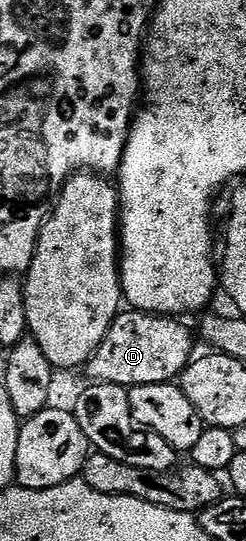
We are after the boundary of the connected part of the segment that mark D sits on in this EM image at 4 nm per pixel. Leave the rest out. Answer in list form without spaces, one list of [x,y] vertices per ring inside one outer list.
[[[122,310],[107,330],[103,342],[89,359],[89,380],[118,384],[124,388],[147,386],[151,382],[173,382],[194,359],[193,336],[180,319],[158,316],[156,312]]]

